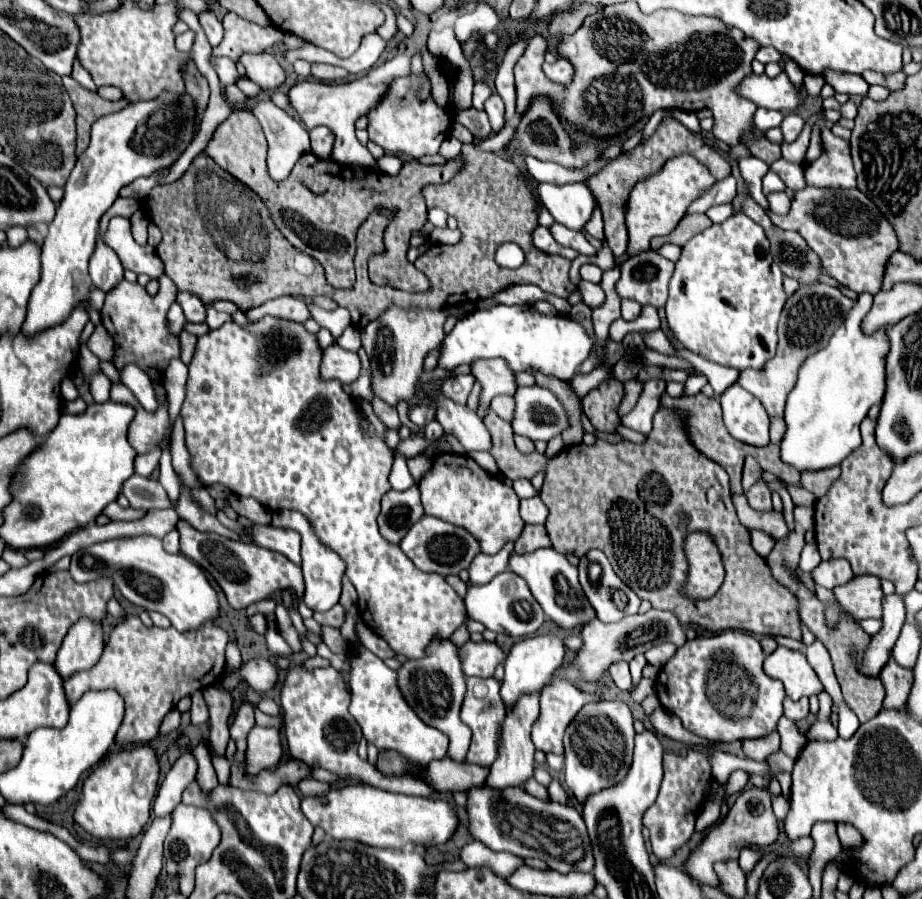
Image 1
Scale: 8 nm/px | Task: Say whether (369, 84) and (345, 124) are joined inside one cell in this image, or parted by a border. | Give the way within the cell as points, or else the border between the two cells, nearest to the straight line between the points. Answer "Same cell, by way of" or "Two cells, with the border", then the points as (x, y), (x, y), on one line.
Same cell, by way of (343, 98)

